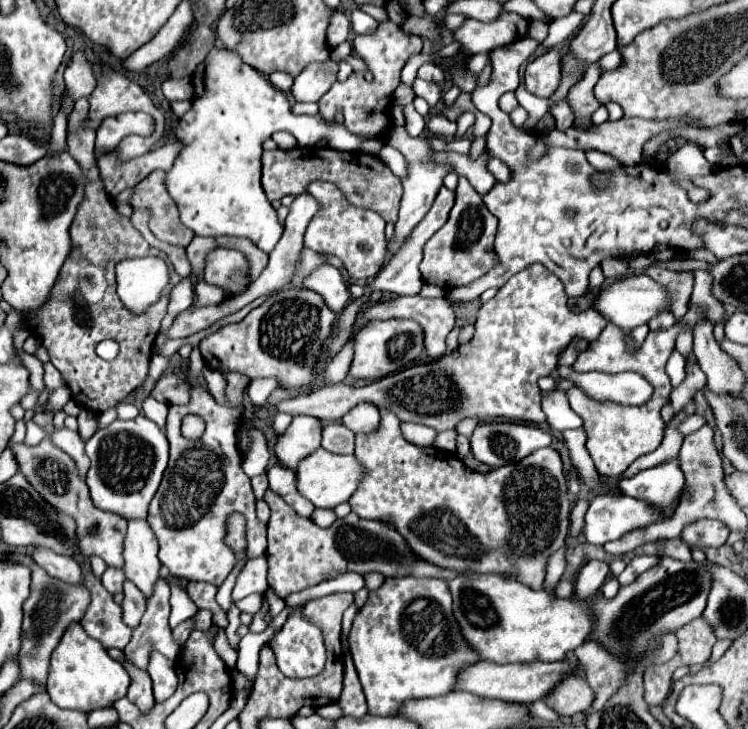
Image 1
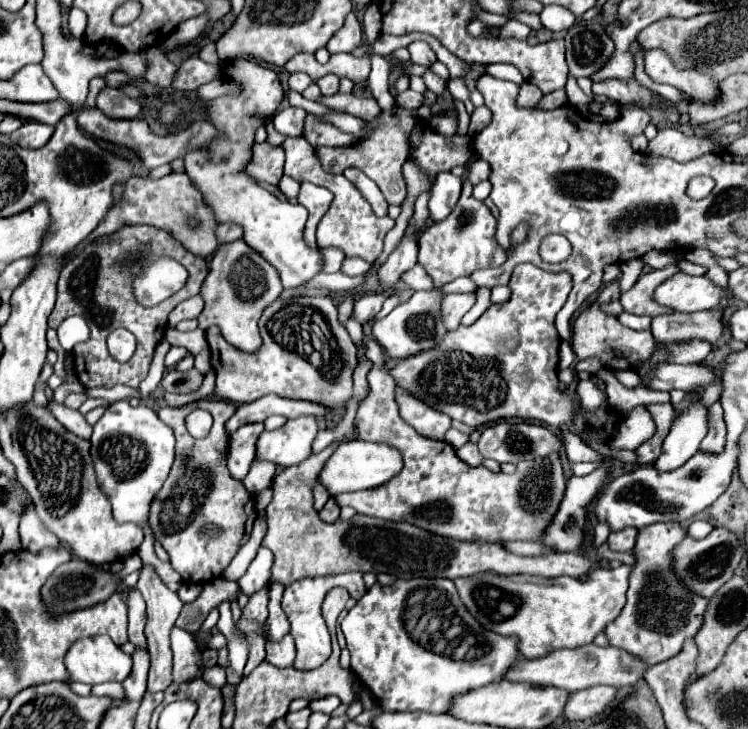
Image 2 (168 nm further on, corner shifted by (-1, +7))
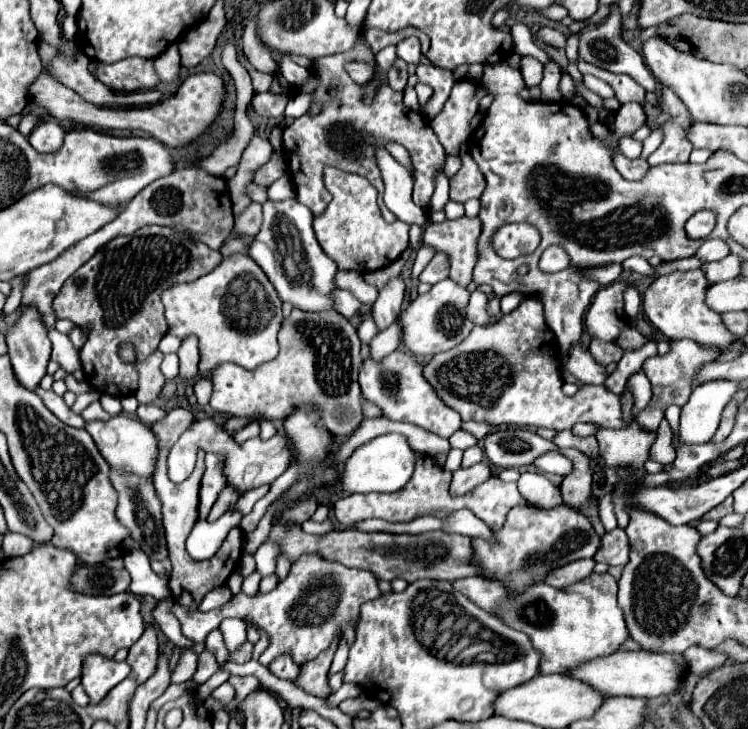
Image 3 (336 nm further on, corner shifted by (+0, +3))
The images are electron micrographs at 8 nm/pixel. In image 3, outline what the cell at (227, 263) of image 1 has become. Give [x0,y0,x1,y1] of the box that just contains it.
[161,254,283,378]

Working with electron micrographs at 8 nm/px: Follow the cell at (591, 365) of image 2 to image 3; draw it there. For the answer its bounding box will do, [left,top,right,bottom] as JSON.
[589,338,623,366]

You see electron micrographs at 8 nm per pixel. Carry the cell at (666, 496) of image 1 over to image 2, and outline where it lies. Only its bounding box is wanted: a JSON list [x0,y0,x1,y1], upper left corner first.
[652,398,708,472]

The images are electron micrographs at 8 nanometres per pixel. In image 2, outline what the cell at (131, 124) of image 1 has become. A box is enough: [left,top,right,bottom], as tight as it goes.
[96,88,140,120]

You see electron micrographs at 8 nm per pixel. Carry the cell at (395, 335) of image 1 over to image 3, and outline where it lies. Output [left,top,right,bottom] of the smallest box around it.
[399,278,475,356]

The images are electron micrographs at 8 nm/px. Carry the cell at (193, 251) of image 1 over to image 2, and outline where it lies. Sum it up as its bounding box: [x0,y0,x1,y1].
[214,224,242,244]

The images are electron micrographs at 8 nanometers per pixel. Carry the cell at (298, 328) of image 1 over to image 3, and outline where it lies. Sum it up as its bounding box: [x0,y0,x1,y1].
[209,308,363,438]

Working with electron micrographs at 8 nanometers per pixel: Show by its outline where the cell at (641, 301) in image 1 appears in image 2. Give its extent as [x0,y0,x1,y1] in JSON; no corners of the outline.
[654,274,732,312]

